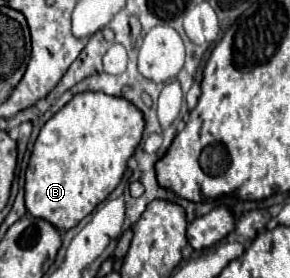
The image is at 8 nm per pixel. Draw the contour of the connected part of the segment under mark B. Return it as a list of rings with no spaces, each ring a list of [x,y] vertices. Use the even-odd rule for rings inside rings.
[[[101,91],[77,93],[63,109],[59,109],[41,129],[31,161],[25,173],[25,205],[27,211],[35,217],[51,221],[61,231],[75,227],[83,217],[87,217],[109,193],[121,183],[121,177],[127,169],[127,161],[141,143],[145,129],[143,113],[127,99],[105,95]]]

